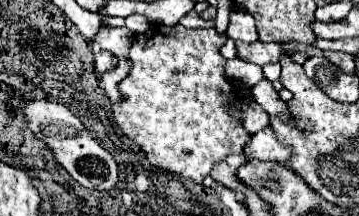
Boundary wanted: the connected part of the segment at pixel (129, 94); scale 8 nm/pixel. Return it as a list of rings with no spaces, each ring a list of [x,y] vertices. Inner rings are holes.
[[[151,25],[149,31],[135,37],[129,49],[129,59],[133,67],[131,73],[119,83],[125,101],[113,105],[115,125],[119,125],[125,137],[141,147],[153,167],[193,179],[195,183],[201,183],[209,175],[213,165],[223,161],[223,157],[231,153],[241,153],[251,139],[243,125],[227,113],[227,103],[237,99],[237,87],[223,73],[225,59],[219,55],[219,49],[225,41],[227,37],[219,35],[215,29]]]

